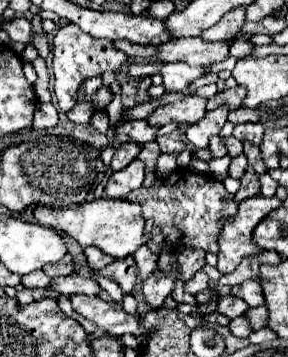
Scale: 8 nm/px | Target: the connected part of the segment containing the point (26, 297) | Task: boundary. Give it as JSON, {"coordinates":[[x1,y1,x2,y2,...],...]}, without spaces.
{"coordinates":[[24,289,24,291,20,291,20,293,16,295,16,301,18,301,20,307,24,307,24,305,28,305,28,303,32,303,32,301,38,301,38,299,46,297,46,295,48,295,46,289]]}

